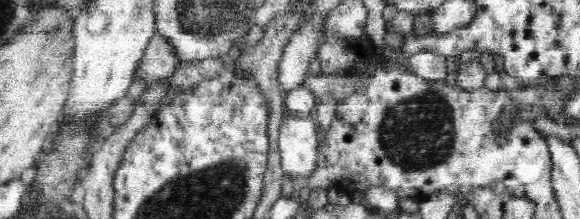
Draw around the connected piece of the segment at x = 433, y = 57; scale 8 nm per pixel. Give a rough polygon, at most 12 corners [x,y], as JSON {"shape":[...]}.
{"shape":[[422,51],[407,58],[409,71],[426,82],[444,83],[442,55]]}

